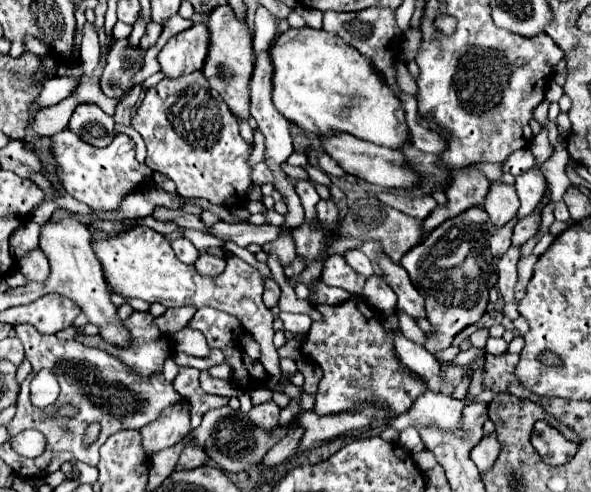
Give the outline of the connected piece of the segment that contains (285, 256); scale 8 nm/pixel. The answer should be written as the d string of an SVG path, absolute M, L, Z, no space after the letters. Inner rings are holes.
M282 233L280 239L274 239L274 241L266 243L262 249L264 249L266 253L278 255L280 261L282 261L282 265L290 263L290 261L296 257L296 245L292 243L292 235L288 235L288 233Z

